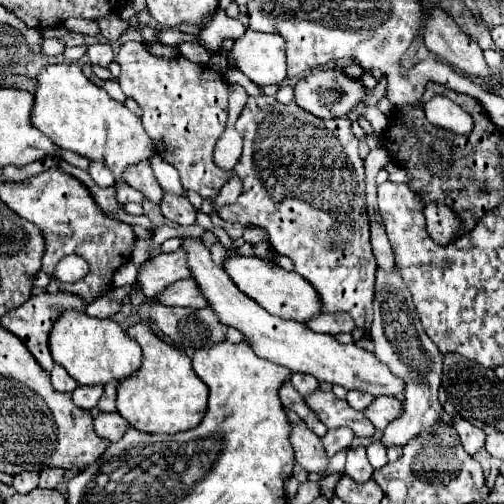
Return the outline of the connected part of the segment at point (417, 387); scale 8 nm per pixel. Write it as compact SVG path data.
M377 268L377 278L375 278L375 298L373 298L373 324L371 324L371 340L375 342L375 356L385 362L389 366L389 370L393 374L397 374L399 378L405 380L405 400L403 400L403 414L395 420L389 422L389 426L385 428L385 436L383 436L383 444L397 444L397 446L405 446L407 440L411 440L413 436L421 434L421 432L429 432L435 426L441 424L439 414L443 412L441 402L437 398L437 390L441 386L441 368L443 368L443 354L433 346L431 338L425 334L419 316L415 312L415 304L411 300L411 294L407 290L407 286L403 284L403 278L397 270L393 272L385 272L381 268Z

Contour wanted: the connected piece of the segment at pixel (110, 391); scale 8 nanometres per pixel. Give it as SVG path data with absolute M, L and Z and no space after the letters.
M113 382L103 386L103 396L97 404L97 408L101 412L115 412L115 392L117 392L117 388L113 388Z

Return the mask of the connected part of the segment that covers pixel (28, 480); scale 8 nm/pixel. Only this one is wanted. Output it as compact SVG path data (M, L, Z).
M21 472L21 474L15 476L13 486L15 486L17 492L27 494L27 492L31 492L33 488L37 488L37 482L39 482L39 474L37 474L37 472Z

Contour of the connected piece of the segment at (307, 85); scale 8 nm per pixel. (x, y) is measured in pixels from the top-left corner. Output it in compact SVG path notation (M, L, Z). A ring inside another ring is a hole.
M317 70L301 78L293 94L295 104L317 118L341 118L365 98L365 88L341 70Z

